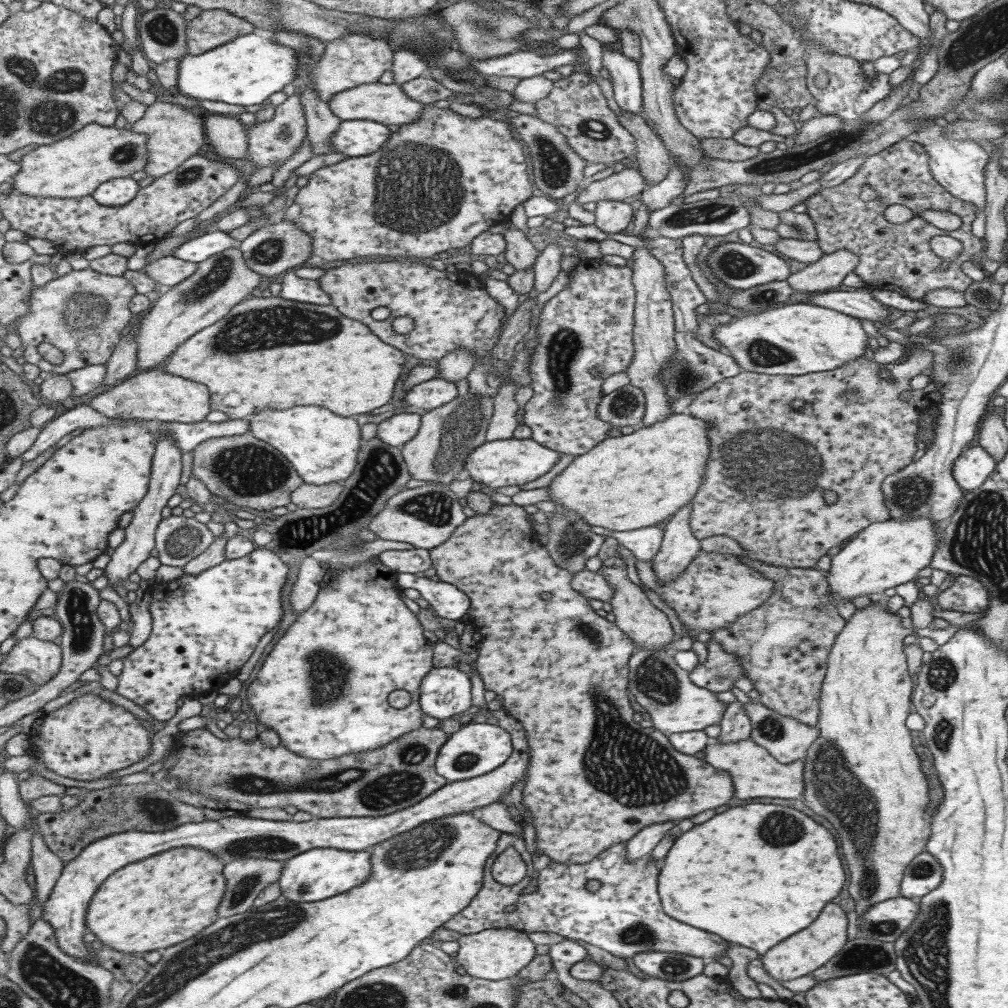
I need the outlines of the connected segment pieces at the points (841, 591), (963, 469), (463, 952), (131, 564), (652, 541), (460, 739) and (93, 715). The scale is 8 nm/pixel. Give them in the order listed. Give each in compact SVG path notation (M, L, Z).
M928 517L883 520L861 530L845 543L826 574L830 601L853 601L870 594L884 594L889 588L911 582L920 570L930 567L939 544L935 522Z
M978 443L965 448L952 465L956 482L967 492L978 489L996 468L996 460Z
M491 928L482 932L462 935L457 940L459 951L454 962L466 970L466 974L474 978L486 980L506 980L533 961L536 945L528 937L528 933L513 928Z
M163 434L161 438L156 438L157 445L155 455L151 464L151 475L149 480L149 489L144 498L138 503L138 506L132 510L132 520L124 529L125 539L123 543L114 549L114 554L110 558L110 563L104 569L108 586L114 587L118 584L124 585L128 591L136 592L140 588L139 583L129 581L129 576L136 572L147 558L150 558L152 550L155 547L155 532L159 522L163 519L161 512L165 506L168 506L168 500L176 494L176 488L182 478L182 456L181 450L175 445L175 440L169 434Z
M654 526L630 531L614 531L610 535L636 557L636 561L652 561L663 541L663 530Z
M470 722L454 732L440 748L435 760L436 772L448 782L468 780L502 766L512 754L511 736L498 725Z
M90 693L80 695L54 712L45 713L44 723L28 734L34 754L42 754L42 764L47 769L58 776L87 781L146 758L151 752L152 735L132 712Z

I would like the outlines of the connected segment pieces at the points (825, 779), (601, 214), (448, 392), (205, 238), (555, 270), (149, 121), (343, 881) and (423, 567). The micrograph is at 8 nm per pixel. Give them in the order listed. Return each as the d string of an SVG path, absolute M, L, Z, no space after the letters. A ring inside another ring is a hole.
M886 601L870 603L855 611L845 621L828 655L820 694L819 735L803 759L805 790L801 799L810 810L830 820L832 828L840 836L840 850L850 872L848 894L856 901L860 918L873 904L901 896L900 885L905 868L925 851L932 830L924 820L929 784L922 772L920 757L914 751L917 744L915 733L906 725L911 713L914 682L908 675L903 640L913 632L902 626L898 614L888 612Z
M599 200L593 214L596 227L602 232L615 233L628 229L634 212L632 206L624 201Z
M433 377L412 387L407 392L405 400L409 405L429 411L454 400L457 396L458 389L455 382Z
M212 229L204 235L182 243L174 256L188 262L199 263L214 254L223 253L224 250L234 248L238 243L228 233Z
M558 242L551 243L537 256L533 264L533 273L535 274L534 288L538 292L546 292L550 284L560 274L560 258L563 247Z
M156 101L132 126L132 132L148 137L148 163L143 168L148 176L158 178L172 172L186 160L207 148L204 133L204 113L194 112L178 105Z
M311 848L283 862L279 885L291 902L318 902L360 886L371 875L371 852L343 851L337 848Z
M411 548L410 550L386 550L378 555L378 561L396 573L409 573L415 575L432 568L429 551L424 548Z

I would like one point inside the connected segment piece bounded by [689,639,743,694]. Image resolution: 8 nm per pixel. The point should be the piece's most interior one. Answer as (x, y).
(717, 674)

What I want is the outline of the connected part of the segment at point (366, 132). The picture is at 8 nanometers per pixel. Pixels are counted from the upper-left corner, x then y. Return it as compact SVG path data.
M346 120L332 134L332 149L348 157L378 152L392 136L387 126L370 120Z

